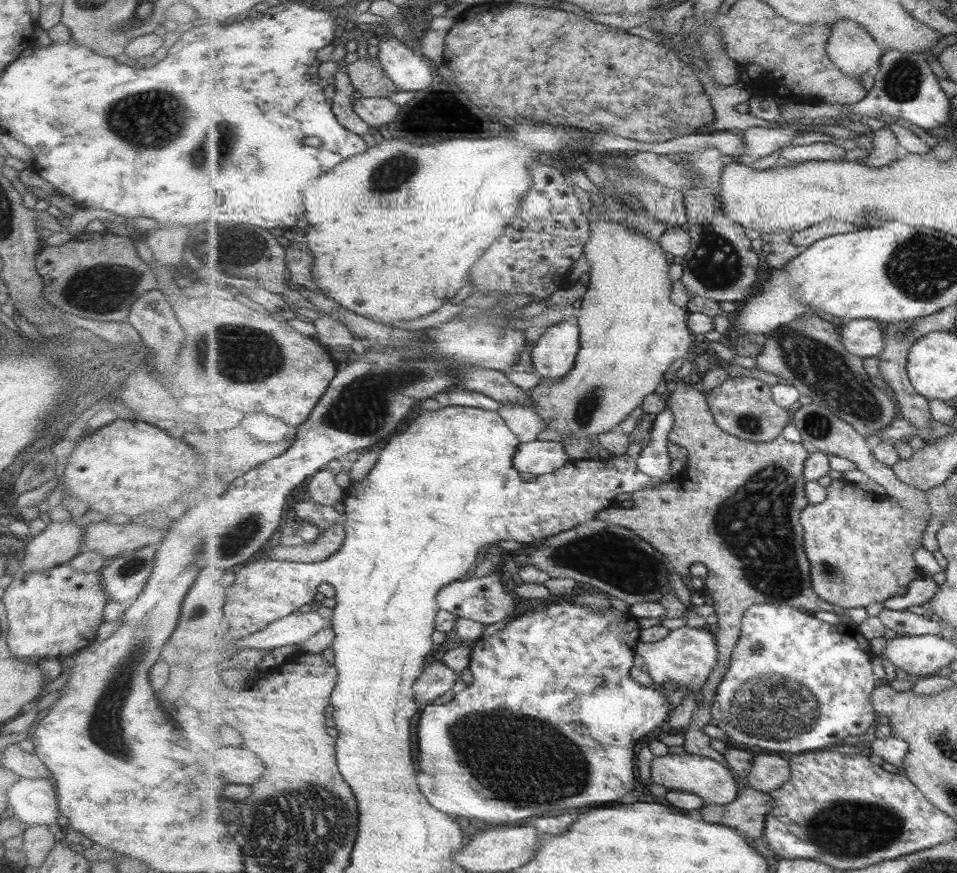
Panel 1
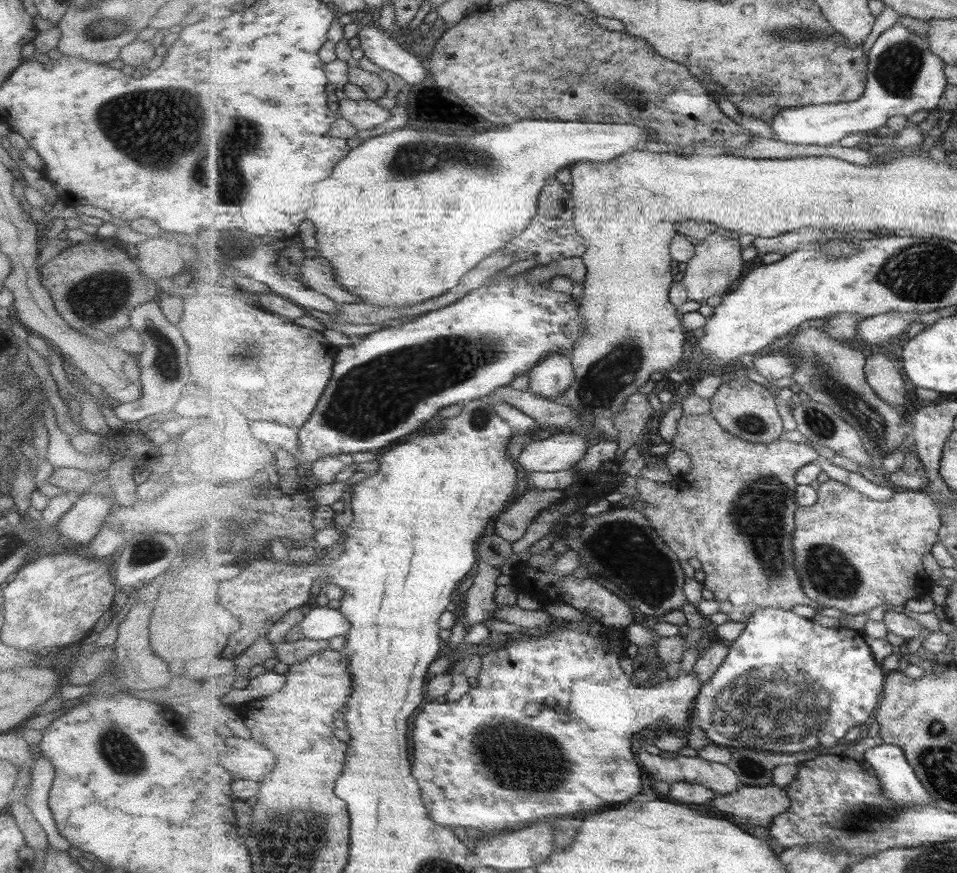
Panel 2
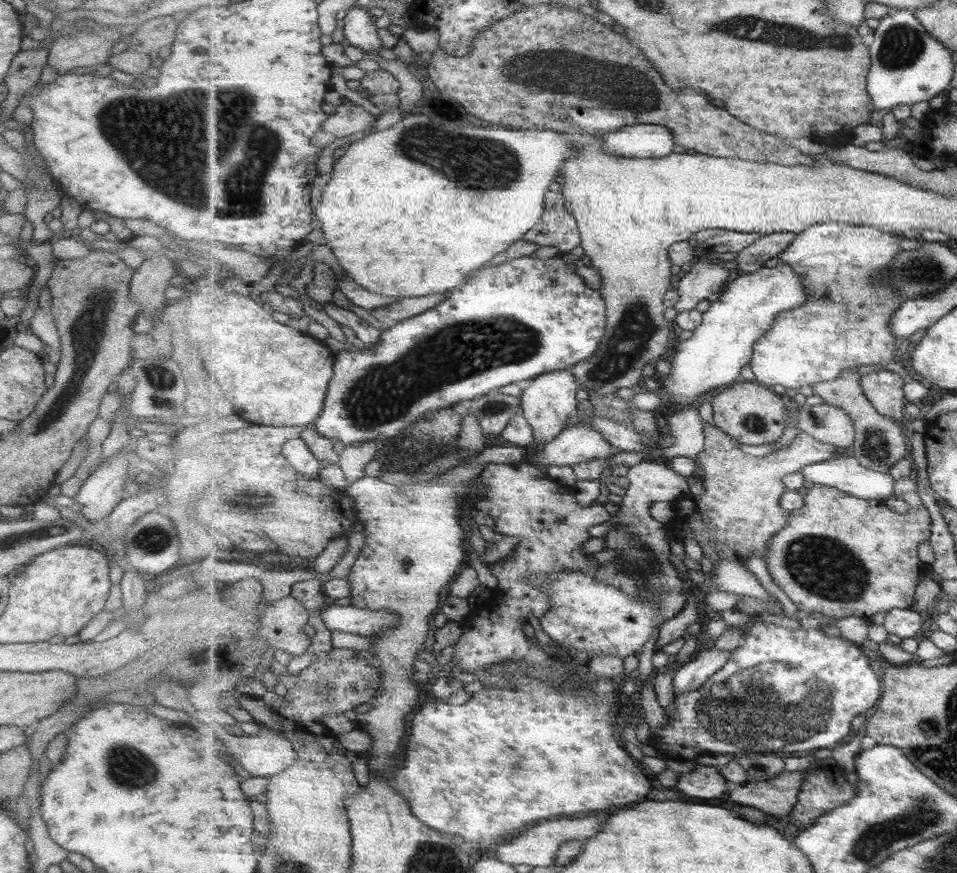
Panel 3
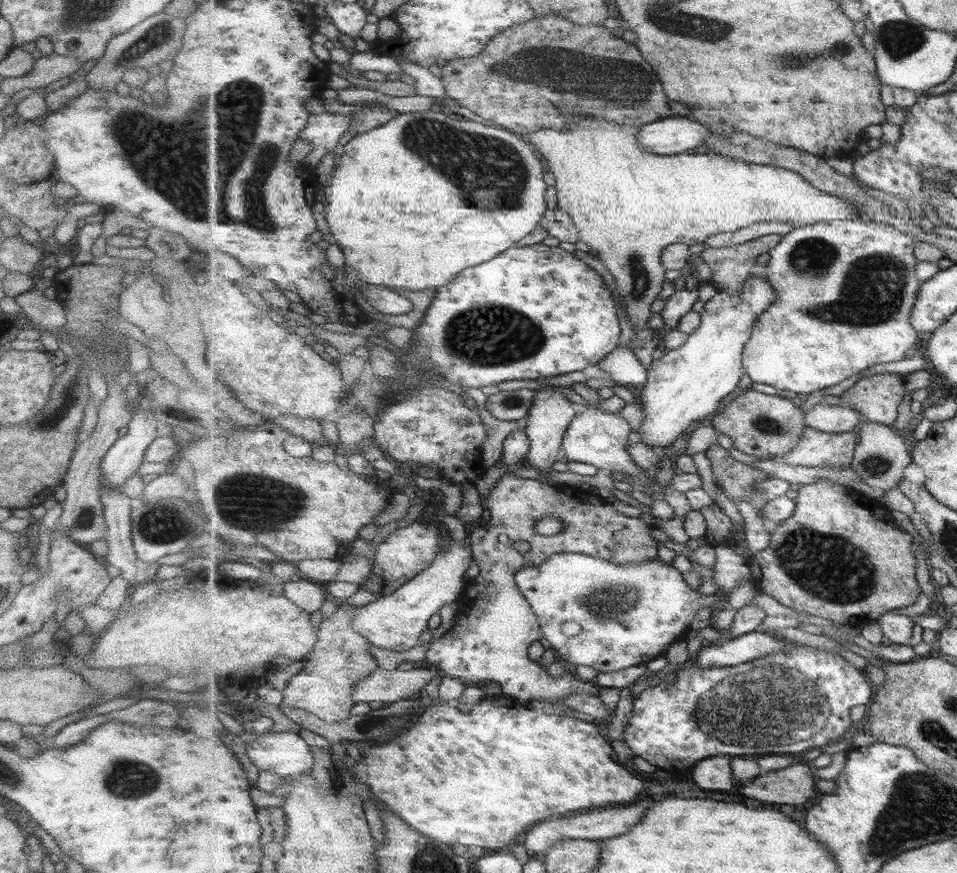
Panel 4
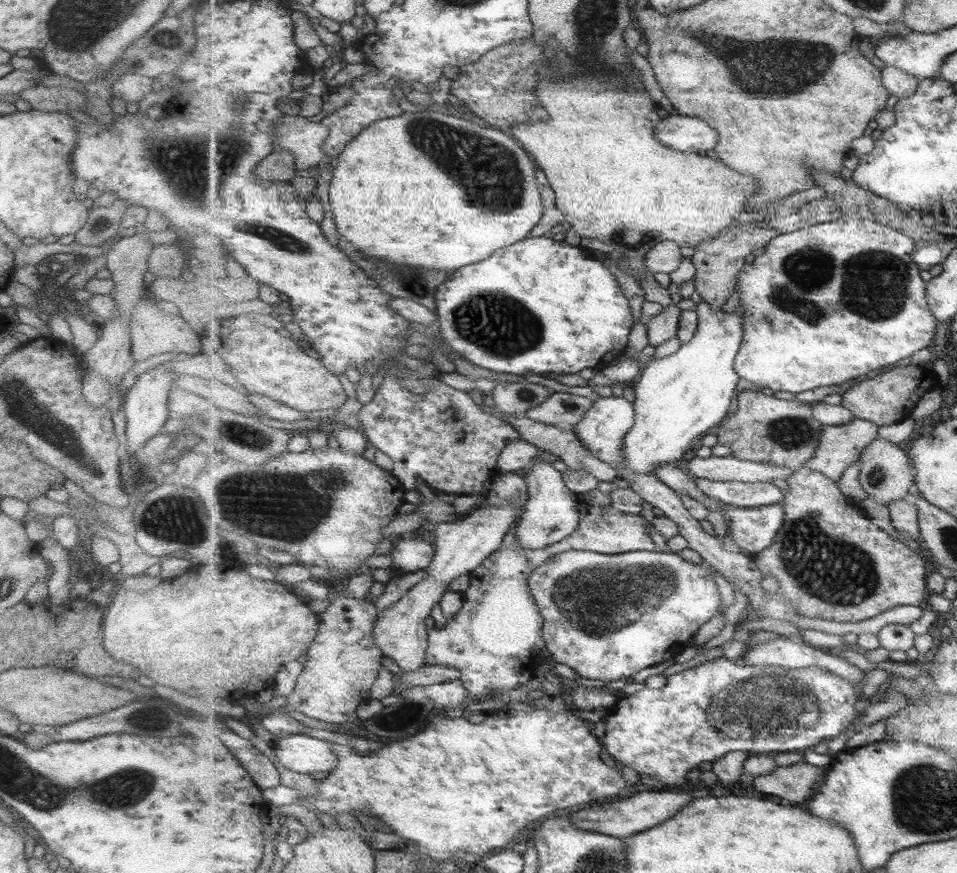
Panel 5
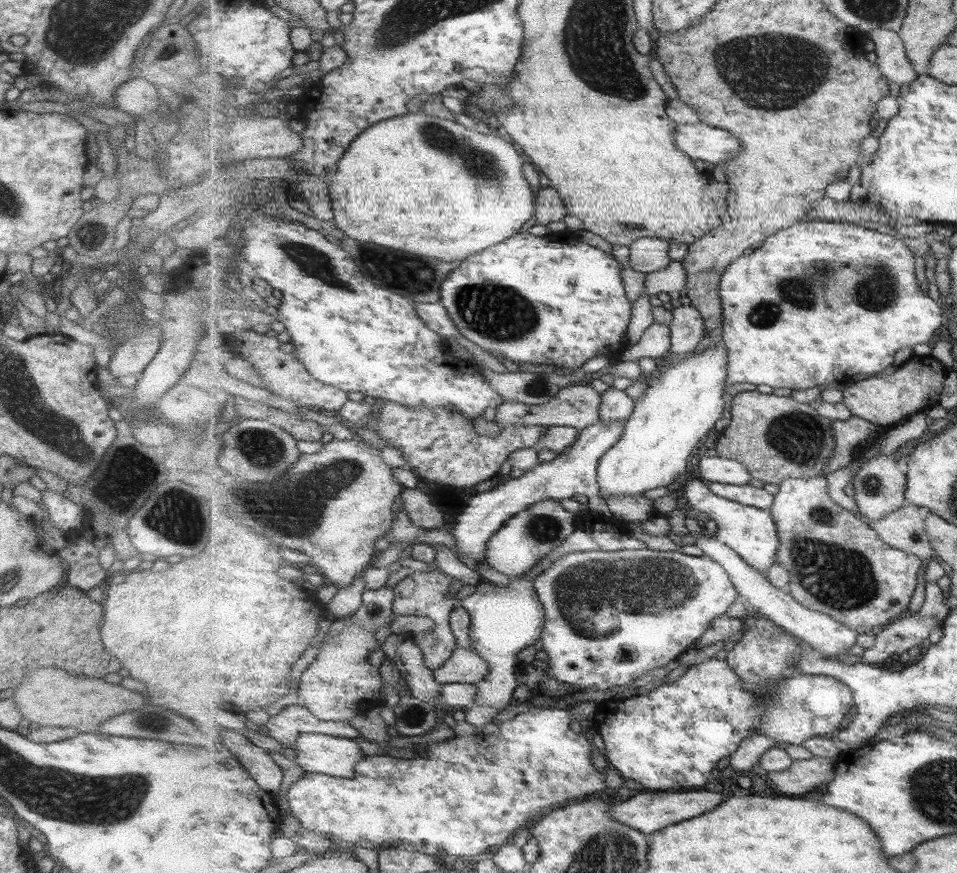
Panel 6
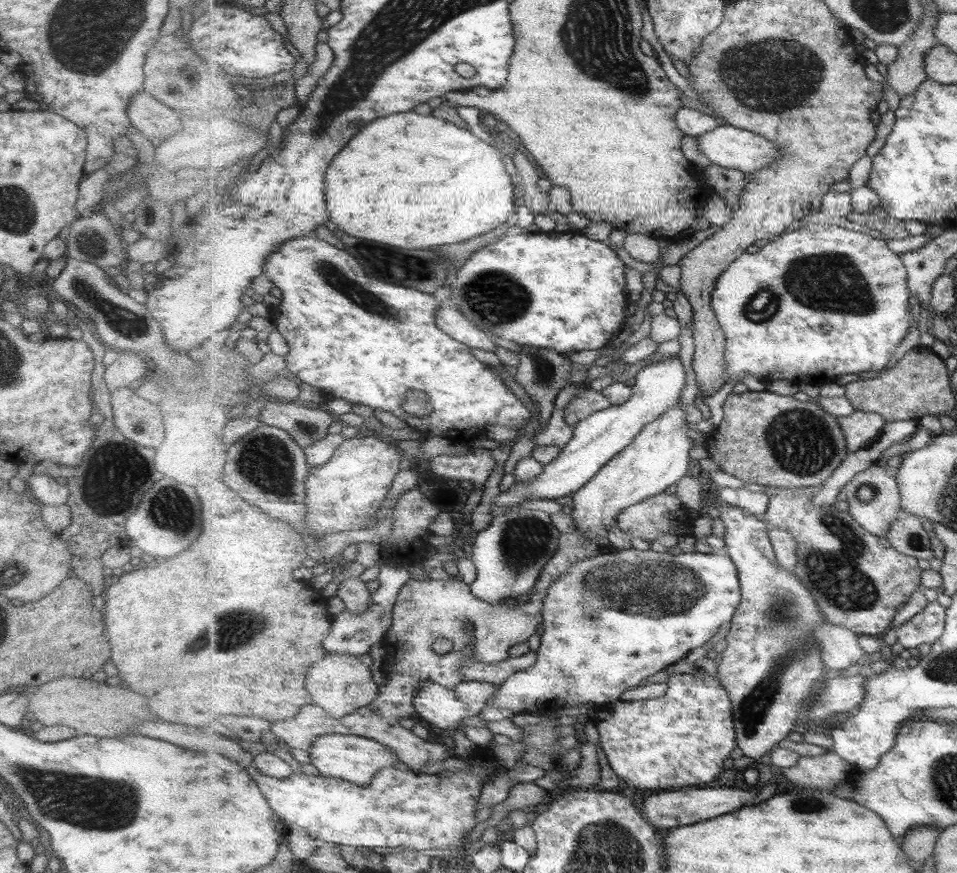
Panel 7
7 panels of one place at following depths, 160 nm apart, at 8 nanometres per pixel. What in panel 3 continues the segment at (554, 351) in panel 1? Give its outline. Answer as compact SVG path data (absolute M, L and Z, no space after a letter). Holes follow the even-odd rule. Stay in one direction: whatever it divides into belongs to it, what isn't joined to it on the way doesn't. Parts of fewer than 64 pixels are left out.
M558 370L558 372L549 372L538 376L531 380L531 385L522 391L522 410L527 423L533 428L533 435L535 435L535 444L540 444L539 447L543 447L543 444L547 444L552 440L555 440L561 435L563 430L567 429L569 422L571 422L572 415L575 414L577 409L577 392L579 392L579 382L575 378L573 372L569 370Z

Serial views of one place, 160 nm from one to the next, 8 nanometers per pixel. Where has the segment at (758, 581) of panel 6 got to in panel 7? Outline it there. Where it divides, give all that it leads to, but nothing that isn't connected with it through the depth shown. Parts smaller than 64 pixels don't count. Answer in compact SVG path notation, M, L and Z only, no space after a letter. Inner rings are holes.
M826 621L812 633L821 643L823 660L828 668L844 672L863 662L867 656L860 643L860 635L844 626Z

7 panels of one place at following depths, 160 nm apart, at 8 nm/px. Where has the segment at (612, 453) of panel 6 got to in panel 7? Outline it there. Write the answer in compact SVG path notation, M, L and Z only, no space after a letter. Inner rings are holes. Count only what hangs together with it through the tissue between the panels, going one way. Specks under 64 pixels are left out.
M681 401L671 410L659 416L657 421L653 421L643 429L643 433L635 439L617 457L612 458L598 473L591 478L581 490L573 495L573 516L578 534L584 536L586 540L596 540L597 538L606 538L608 528L612 524L618 524L618 516L629 506L639 504L648 498L657 496L665 492L669 486L678 484L678 482L689 472L689 452L691 452L691 438L687 436L687 414L681 409Z

